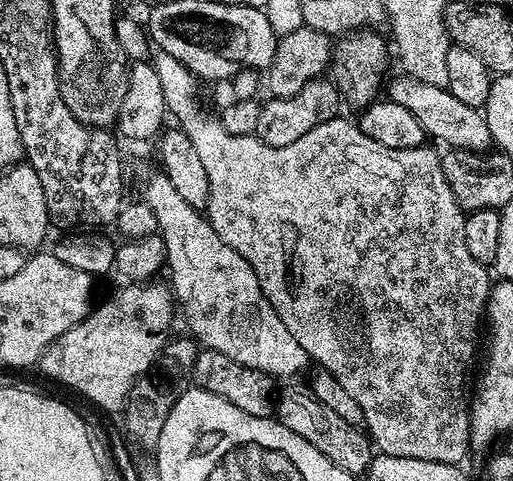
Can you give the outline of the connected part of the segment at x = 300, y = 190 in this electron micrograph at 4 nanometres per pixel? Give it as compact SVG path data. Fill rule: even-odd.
M154 54L151 59L153 68L159 75L159 85L163 85L163 101L165 110L173 115L176 126L187 137L191 137L191 145L195 145L195 153L199 153L199 161L203 161L203 173L207 173L207 218L209 224L219 233L219 237L239 257L251 265L267 301L279 313L283 325L291 329L291 337L303 345L310 360L318 368L333 374L335 381L343 384L343 389L355 397L359 409L363 409L365 418L364 430L375 444L376 450L383 455L395 457L415 457L419 461L435 461L436 463L464 464L465 454L470 454L469 445L469 408L471 395L465 386L469 383L469 370L473 367L473 358L477 355L477 338L483 335L485 304L489 301L491 290L490 268L486 264L475 261L467 249L467 241L463 237L463 225L466 212L455 201L455 193L451 193L451 185L445 176L445 164L442 156L437 156L429 145L412 147L411 149L387 149L387 145L379 145L379 141L371 141L361 132L356 122L349 123L344 117L328 119L323 125L315 125L311 133L303 133L299 141L291 141L291 145L272 147L258 139L256 134L236 136L227 133L223 125L218 123L216 114L208 115L203 104L197 100L195 76L175 57Z

